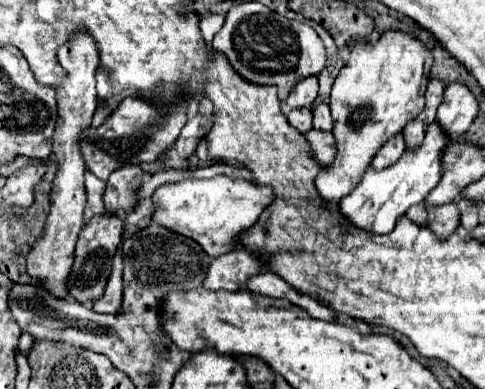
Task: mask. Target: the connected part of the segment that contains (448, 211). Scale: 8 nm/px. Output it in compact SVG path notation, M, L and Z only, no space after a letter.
M455 202L443 204L437 208L429 208L429 218L427 218L427 228L439 238L445 240L457 232L461 226L461 212Z

